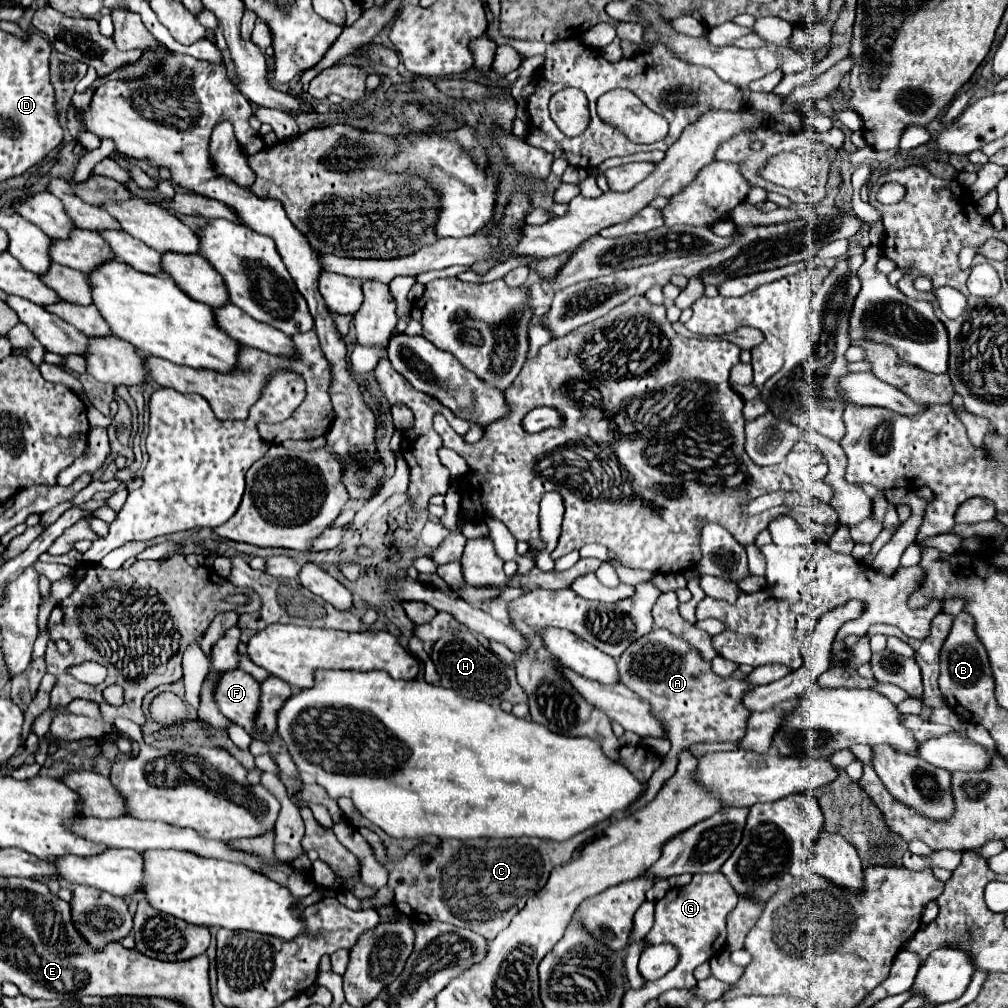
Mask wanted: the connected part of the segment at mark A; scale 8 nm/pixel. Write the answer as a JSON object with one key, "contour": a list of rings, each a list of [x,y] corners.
{"contour":[[[654,629],[634,641],[618,659],[618,669],[622,683],[644,697],[644,701],[652,705],[652,715],[664,721],[666,735],[672,743],[670,753],[664,757],[664,765],[650,777],[644,793],[624,811],[624,817],[630,817],[630,813],[650,803],[662,789],[664,781],[674,775],[678,765],[676,755],[680,749],[702,741],[736,741],[744,735],[750,713],[742,707],[742,695],[750,689],[750,685],[746,685],[742,679],[718,677],[710,669],[708,661],[704,661],[686,641],[674,637],[666,629]]]}

